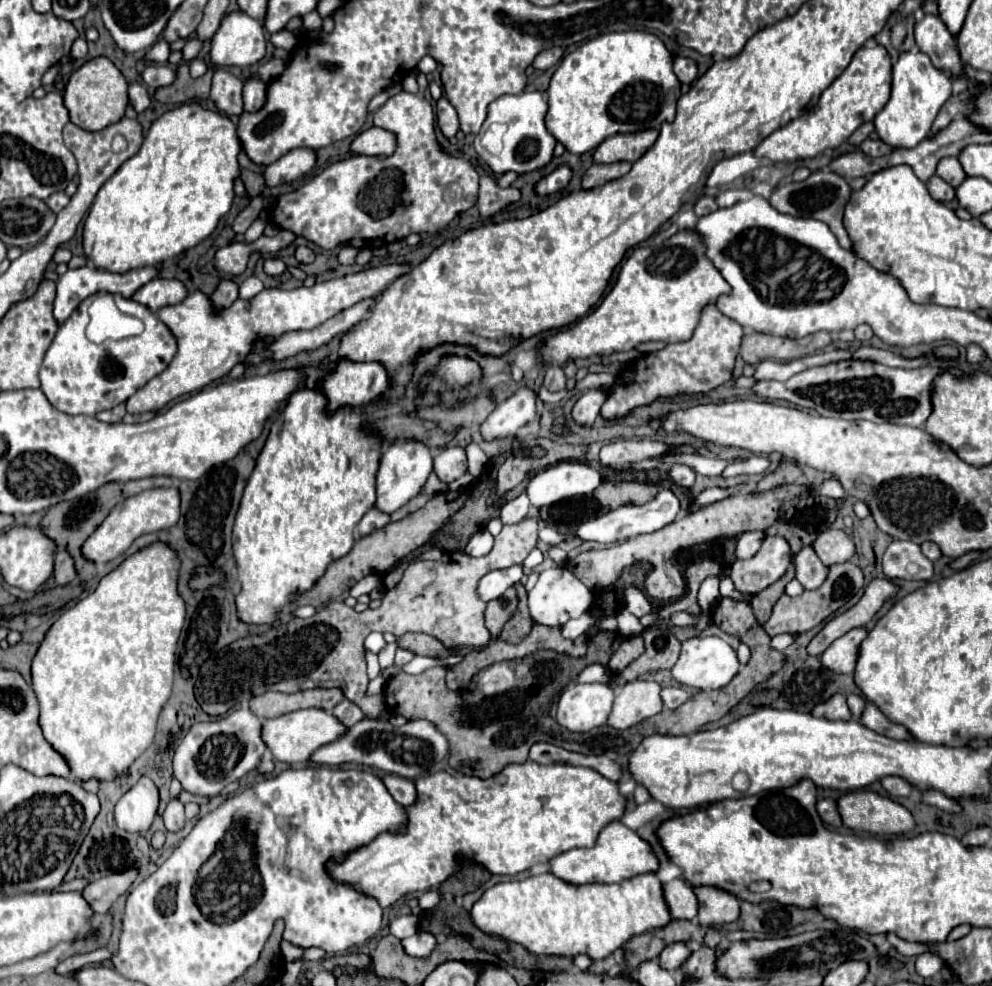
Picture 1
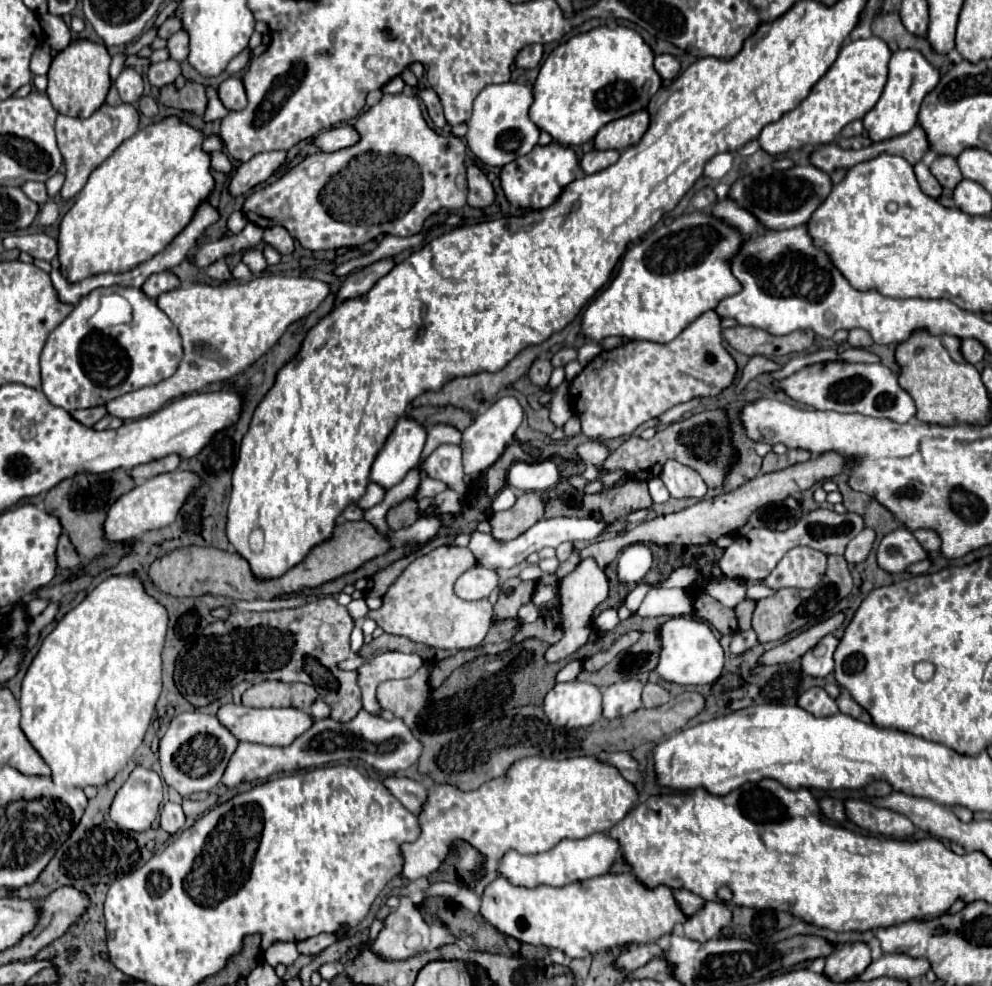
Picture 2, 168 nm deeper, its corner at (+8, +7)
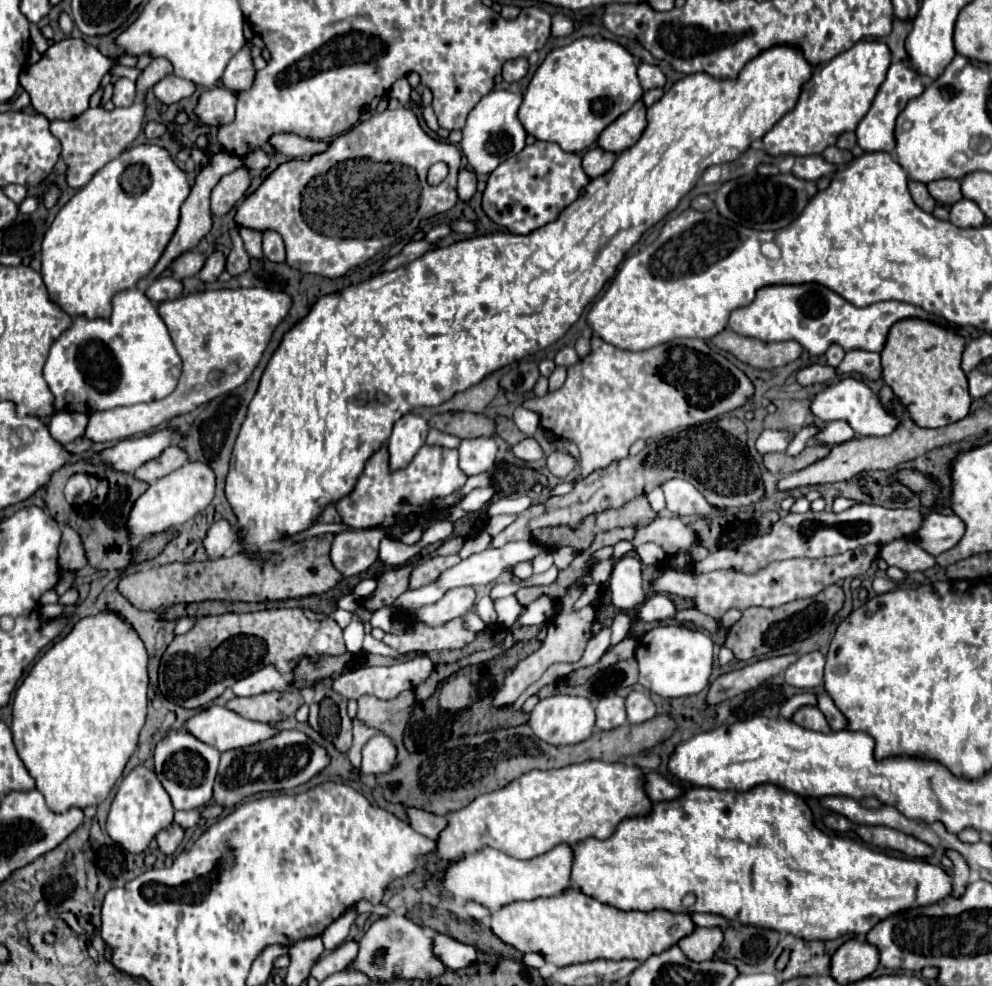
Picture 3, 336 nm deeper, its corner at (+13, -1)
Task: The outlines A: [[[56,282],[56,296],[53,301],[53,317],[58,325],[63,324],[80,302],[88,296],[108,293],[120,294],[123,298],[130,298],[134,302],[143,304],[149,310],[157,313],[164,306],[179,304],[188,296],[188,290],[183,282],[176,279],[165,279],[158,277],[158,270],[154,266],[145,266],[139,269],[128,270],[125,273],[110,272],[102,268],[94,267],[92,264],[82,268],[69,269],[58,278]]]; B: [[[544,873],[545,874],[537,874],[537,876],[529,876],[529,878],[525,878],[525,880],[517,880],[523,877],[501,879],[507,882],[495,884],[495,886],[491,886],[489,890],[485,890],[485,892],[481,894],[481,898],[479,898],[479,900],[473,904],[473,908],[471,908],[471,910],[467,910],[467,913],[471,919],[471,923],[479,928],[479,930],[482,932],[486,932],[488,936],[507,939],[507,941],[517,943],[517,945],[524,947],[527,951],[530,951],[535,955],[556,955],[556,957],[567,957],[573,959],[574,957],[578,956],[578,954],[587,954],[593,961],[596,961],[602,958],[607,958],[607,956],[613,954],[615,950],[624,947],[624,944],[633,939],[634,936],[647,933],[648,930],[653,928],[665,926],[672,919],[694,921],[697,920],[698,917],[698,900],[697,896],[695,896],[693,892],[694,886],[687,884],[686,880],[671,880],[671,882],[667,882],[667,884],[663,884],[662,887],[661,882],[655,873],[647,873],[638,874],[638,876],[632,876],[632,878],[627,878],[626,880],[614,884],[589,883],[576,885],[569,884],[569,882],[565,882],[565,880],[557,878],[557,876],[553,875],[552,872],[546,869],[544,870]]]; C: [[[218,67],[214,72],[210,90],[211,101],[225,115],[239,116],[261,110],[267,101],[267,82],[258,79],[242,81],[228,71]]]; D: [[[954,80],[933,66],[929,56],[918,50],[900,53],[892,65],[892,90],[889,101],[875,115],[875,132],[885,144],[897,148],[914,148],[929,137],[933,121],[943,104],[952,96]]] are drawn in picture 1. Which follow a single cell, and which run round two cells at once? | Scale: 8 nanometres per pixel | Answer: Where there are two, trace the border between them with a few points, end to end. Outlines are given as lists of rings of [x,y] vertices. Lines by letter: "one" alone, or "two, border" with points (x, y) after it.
A: two, border (157, 277), (153, 277), (142, 285), (131, 298)
B: two, border (662, 887), (664, 902), (672, 918)
C: two, border (244, 81), (242, 88), (244, 112)
D: one

